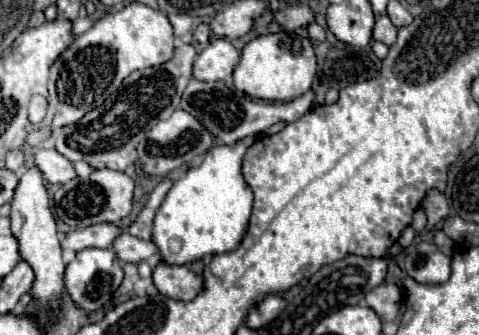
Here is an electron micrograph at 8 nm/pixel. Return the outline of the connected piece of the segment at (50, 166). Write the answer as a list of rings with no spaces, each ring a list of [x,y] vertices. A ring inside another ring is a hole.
[[[39,149],[35,155],[35,165],[43,171],[47,183],[63,185],[77,177],[73,163],[55,149]]]

